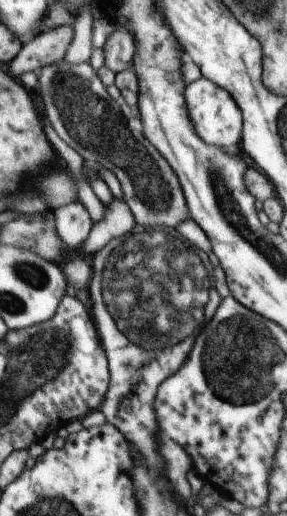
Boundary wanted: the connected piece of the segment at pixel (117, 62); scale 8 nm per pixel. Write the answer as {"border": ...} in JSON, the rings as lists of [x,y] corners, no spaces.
{"border":[[[124,28],[116,29],[103,46],[105,65],[112,72],[119,73],[133,68],[137,52],[134,37]]]}

